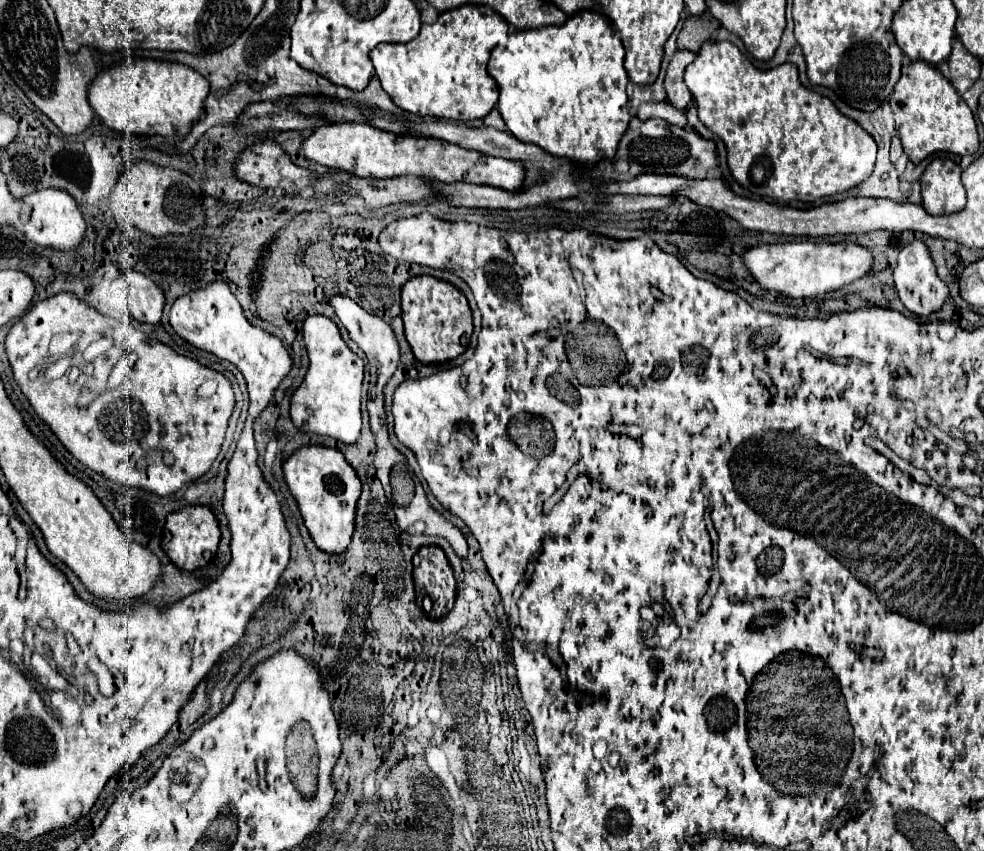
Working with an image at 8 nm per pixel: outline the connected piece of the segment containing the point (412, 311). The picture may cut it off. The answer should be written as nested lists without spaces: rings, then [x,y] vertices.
[[[416,276],[402,288],[402,320],[414,356],[424,364],[444,364],[464,352],[462,338],[472,336],[472,310],[466,296],[450,282]]]

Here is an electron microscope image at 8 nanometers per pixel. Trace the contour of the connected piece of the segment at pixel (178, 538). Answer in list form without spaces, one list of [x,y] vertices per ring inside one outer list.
[[[186,506],[178,512],[172,512],[166,520],[164,526],[170,534],[170,540],[162,546],[164,552],[168,554],[168,558],[180,568],[180,570],[198,570],[208,566],[208,560],[204,558],[204,552],[212,552],[216,554],[218,550],[218,542],[220,542],[220,528],[218,528],[218,520],[212,514],[212,510],[208,506]]]

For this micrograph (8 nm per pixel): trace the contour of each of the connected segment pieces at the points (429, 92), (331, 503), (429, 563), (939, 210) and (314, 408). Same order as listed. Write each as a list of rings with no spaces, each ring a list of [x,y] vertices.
[[[464,4],[454,10],[446,10],[432,24],[422,24],[416,40],[406,44],[378,44],[370,56],[374,62],[374,74],[382,88],[402,110],[418,116],[434,116],[448,120],[476,120],[484,118],[498,103],[498,82],[488,70],[490,60],[508,40],[508,22],[488,6]]]
[[[302,446],[284,462],[284,478],[316,546],[330,554],[344,552],[354,534],[356,502],[362,494],[362,480],[344,454],[326,446]]]
[[[424,546],[414,556],[414,584],[416,592],[432,600],[432,610],[444,610],[444,606],[454,606],[456,580],[452,566],[442,548]]]
[[[934,160],[926,166],[920,184],[922,184],[922,208],[932,214],[956,214],[966,204],[964,186],[960,182],[962,168],[950,160]]]
[[[310,316],[304,322],[302,336],[306,342],[310,366],[304,382],[292,396],[290,416],[298,428],[306,428],[316,434],[334,436],[342,442],[356,442],[362,428],[360,418],[360,392],[364,378],[364,362],[342,340],[338,326],[326,316]]]

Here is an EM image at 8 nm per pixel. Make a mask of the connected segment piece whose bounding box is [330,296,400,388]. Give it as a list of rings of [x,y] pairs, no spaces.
[[[334,296],[330,300],[334,312],[338,314],[342,326],[348,330],[350,338],[360,344],[360,348],[366,352],[366,356],[370,358],[370,382],[372,388],[384,388],[388,378],[394,374],[398,362],[400,362],[400,346],[396,340],[396,334],[392,330],[390,324],[386,324],[382,318],[368,314],[364,308],[360,308],[354,300],[350,300],[348,296]]]

